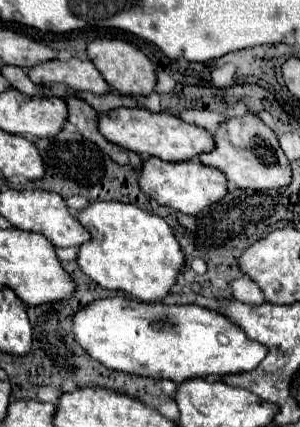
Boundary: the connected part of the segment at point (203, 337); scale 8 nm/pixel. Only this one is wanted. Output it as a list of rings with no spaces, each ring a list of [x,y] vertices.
[[[103,298],[95,300],[93,304],[85,306],[75,314],[73,320],[73,330],[75,338],[81,344],[89,356],[93,356],[97,362],[105,364],[111,370],[127,372],[127,374],[137,374],[137,376],[147,376],[153,380],[173,380],[173,382],[185,382],[191,378],[201,378],[205,376],[227,376],[227,374],[237,374],[237,372],[249,372],[257,368],[263,358],[267,356],[267,348],[261,342],[255,342],[247,338],[247,334],[233,324],[227,316],[223,316],[217,310],[209,310],[197,304],[191,306],[167,306],[161,302],[145,304],[129,298]]]

